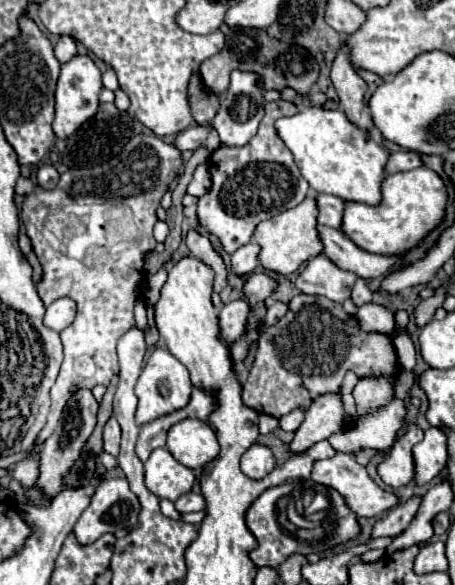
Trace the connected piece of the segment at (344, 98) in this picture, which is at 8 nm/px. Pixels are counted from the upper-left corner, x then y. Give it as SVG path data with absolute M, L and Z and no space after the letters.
M345 45L339 49L339 55L333 63L331 81L337 89L341 111L347 115L347 119L351 119L351 123L355 123L355 127L359 127L361 131L365 131L371 137L373 121L371 121L369 109L363 101L367 85L353 69L353 65L349 61L349 49Z

